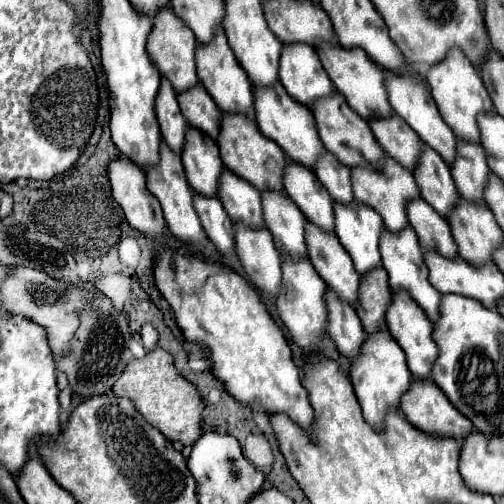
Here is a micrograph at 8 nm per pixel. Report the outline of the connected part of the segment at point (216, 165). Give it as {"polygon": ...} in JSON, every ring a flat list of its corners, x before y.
{"polygon":[[188,127,188,137,182,153,186,179,192,189,204,197,218,197,218,183,224,171,224,163,216,143,204,137,204,133]]}

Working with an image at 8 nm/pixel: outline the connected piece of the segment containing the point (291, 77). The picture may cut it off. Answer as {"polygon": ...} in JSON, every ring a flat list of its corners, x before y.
{"polygon":[[284,45,280,57,280,83,294,101,306,107,334,93,334,85,324,73,318,53,308,45]]}

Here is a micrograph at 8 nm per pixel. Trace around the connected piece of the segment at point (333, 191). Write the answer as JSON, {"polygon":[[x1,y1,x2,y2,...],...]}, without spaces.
{"polygon":[[324,153,324,157,316,165,316,177,320,183,328,189,330,197,340,203,340,205,350,205,354,203,354,193,352,193,352,179,350,179,350,169,340,165,332,153]]}

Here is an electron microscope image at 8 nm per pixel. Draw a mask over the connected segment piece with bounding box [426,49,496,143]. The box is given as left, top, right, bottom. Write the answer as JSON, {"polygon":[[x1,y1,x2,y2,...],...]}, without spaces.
{"polygon":[[452,49,448,57,440,63,428,69,426,73,432,97,438,105,438,111,442,119,450,125,450,129,456,133,458,139,466,143,480,143,480,129,478,129,478,115,482,113,496,113,492,99,488,91,484,89,484,83,476,69,466,61,466,57,460,53,460,49]]}

